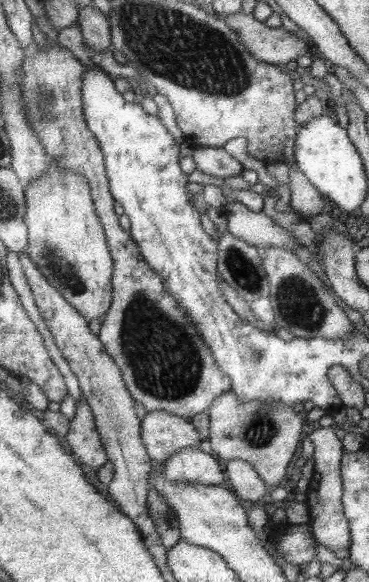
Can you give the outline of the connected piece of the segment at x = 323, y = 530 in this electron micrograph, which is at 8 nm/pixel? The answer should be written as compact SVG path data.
M314 426L309 433L313 443L314 471L308 485L306 504L309 513L309 529L319 545L327 548L336 558L349 555L349 529L341 507L342 481L340 459L344 452L332 426Z

